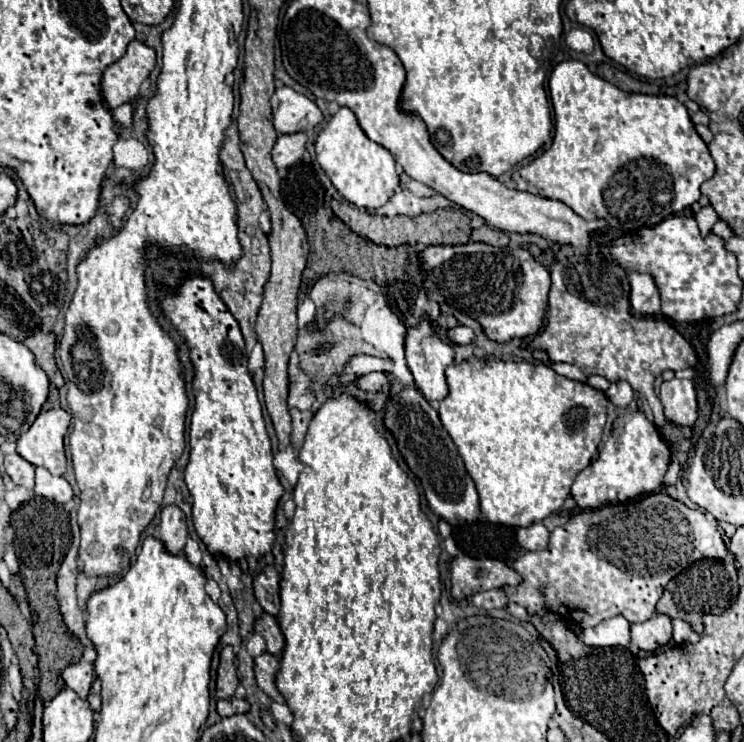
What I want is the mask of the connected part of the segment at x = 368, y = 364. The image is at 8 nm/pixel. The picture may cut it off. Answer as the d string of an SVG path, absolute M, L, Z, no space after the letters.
M357 356L357 358L353 358L353 360L347 364L345 374L333 378L329 384L337 386L339 382L351 382L357 374L387 372L387 370L393 370L393 362L391 362L391 360L383 360L383 358L375 358L375 356Z

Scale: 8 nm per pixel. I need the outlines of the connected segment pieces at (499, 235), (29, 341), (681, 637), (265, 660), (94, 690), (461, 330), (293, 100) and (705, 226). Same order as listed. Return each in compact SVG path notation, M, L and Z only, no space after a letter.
M483 226L483 228L477 228L473 234L471 234L471 240L473 242L483 242L483 244L491 244L491 246L507 246L509 244L509 236L503 232L503 230L497 230L497 228L491 228L491 226Z
M35 332L31 334L29 338L25 338L23 342L33 354L35 354L35 360L37 364L47 372L51 384L55 384L57 388L61 388L65 384L57 364L55 364L55 334L53 332Z
M673 619L673 641L676 644L683 642L696 643L700 640L700 635L694 632L690 625L681 619Z
M265 652L265 654L261 654L261 656L255 658L255 678L257 678L259 688L261 688L271 700L283 702L283 696L281 696L281 692L279 692L277 686L275 686L275 676L277 676L277 672L279 672L279 660L277 660L273 654Z
M97 678L95 682L93 682L93 686L91 686L91 692L89 692L89 696L87 696L87 702L89 702L89 706L93 708L93 712L99 716L99 710L101 710L101 680Z
M457 326L449 330L449 340L453 340L455 344L471 344L475 340L475 332L467 326Z
M281 86L275 90L271 98L271 108L273 124L279 134L309 132L323 120L317 104L289 86Z
M705 206L705 208L701 208L701 210L697 212L695 220L697 220L697 224L699 224L701 234L703 234L703 236L709 236L709 234L711 234L711 228L713 228L713 224L719 220L719 216L715 214L715 210L713 210L711 206Z

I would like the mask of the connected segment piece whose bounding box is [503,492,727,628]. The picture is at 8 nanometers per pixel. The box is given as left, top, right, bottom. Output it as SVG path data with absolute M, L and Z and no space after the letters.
M659 492L643 496L637 502L629 500L625 504L609 504L597 510L583 510L575 514L567 524L551 532L551 540L545 550L525 552L513 562L513 568L523 578L523 582L503 590L515 604L527 608L529 614L549 608L565 618L577 620L583 628L595 626L617 614L625 616L631 624L637 624L649 620L655 614L655 604L659 602L659 596L663 594L663 588L671 576L677 576L683 572L683 568L687 568L687 564L693 564L695 560L723 560L723 552L727 552L727 546L721 532L717 530L717 520Z

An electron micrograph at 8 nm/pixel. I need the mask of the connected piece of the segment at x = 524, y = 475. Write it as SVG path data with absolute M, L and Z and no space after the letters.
M467 360L451 364L445 376L449 394L441 400L439 418L477 486L481 514L493 524L525 528L559 512L575 476L597 456L607 418L609 400L605 392L585 382L569 380L545 364L513 360Z

